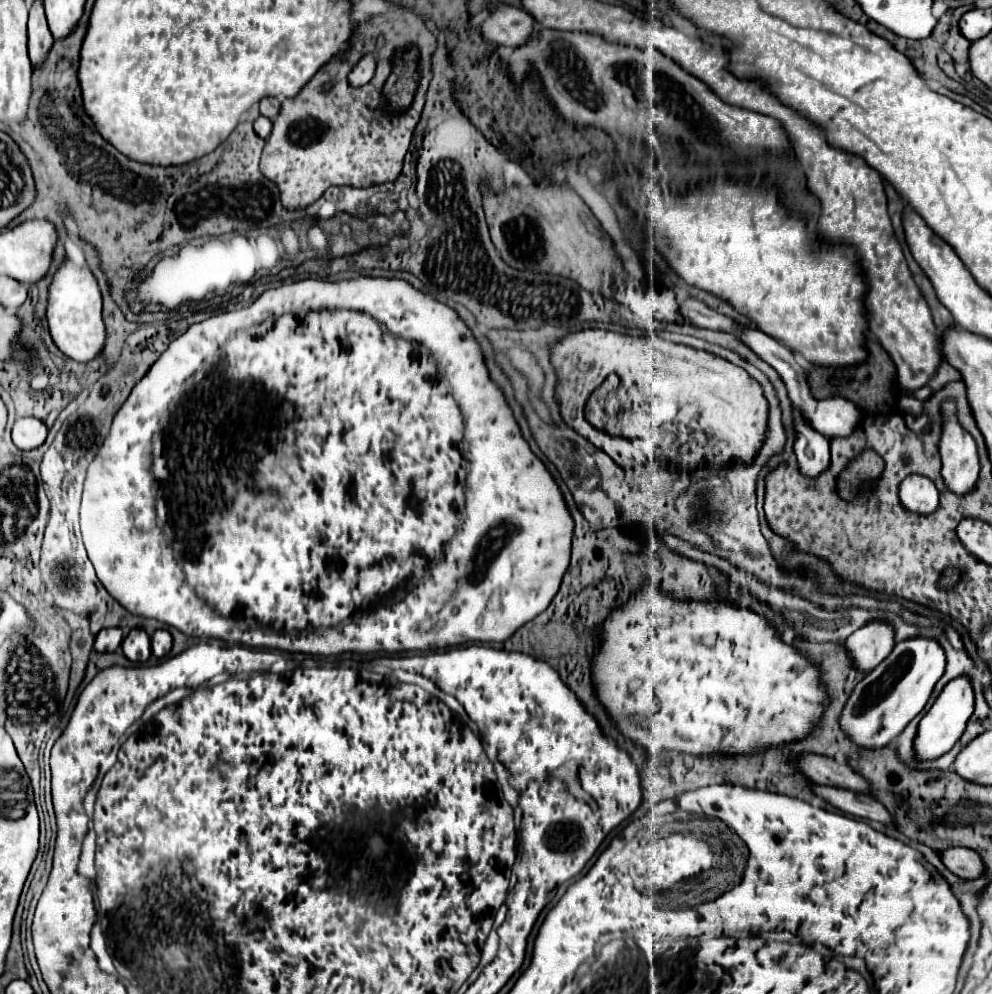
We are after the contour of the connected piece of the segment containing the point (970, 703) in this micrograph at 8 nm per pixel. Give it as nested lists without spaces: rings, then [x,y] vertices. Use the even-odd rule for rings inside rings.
[[[958,676],[950,680],[940,692],[940,696],[936,698],[936,702],[932,704],[932,708],[928,710],[928,714],[920,722],[918,736],[914,740],[914,750],[916,750],[918,760],[932,760],[946,754],[964,734],[964,728],[972,716],[972,708],[974,708],[974,690],[968,676]],[[926,730],[932,730],[932,734],[928,734]]]

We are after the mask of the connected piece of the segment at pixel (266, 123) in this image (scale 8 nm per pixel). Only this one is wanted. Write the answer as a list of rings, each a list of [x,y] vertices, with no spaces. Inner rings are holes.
[[[258,116],[254,122],[254,130],[260,138],[268,138],[270,130],[272,130],[272,120],[268,120],[266,116]]]

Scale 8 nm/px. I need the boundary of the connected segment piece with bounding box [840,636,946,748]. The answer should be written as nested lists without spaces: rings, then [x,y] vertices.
[[[916,636],[898,642],[888,658],[868,672],[868,676],[854,688],[840,720],[844,732],[854,744],[866,748],[882,748],[894,742],[906,724],[922,712],[944,670],[946,654],[936,640]]]

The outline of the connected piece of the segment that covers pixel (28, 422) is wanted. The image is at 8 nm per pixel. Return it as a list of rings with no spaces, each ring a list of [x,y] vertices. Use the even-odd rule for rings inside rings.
[[[18,418],[12,428],[12,440],[20,450],[36,450],[44,444],[48,428],[36,418]]]

